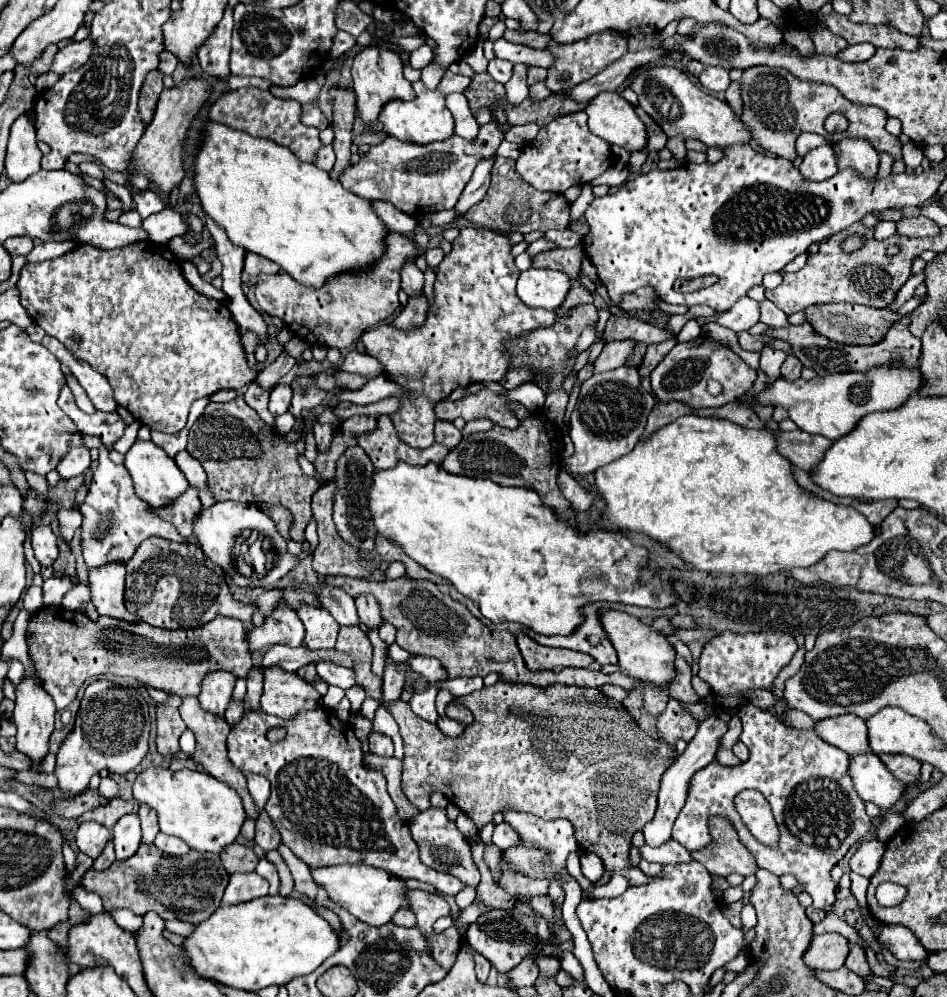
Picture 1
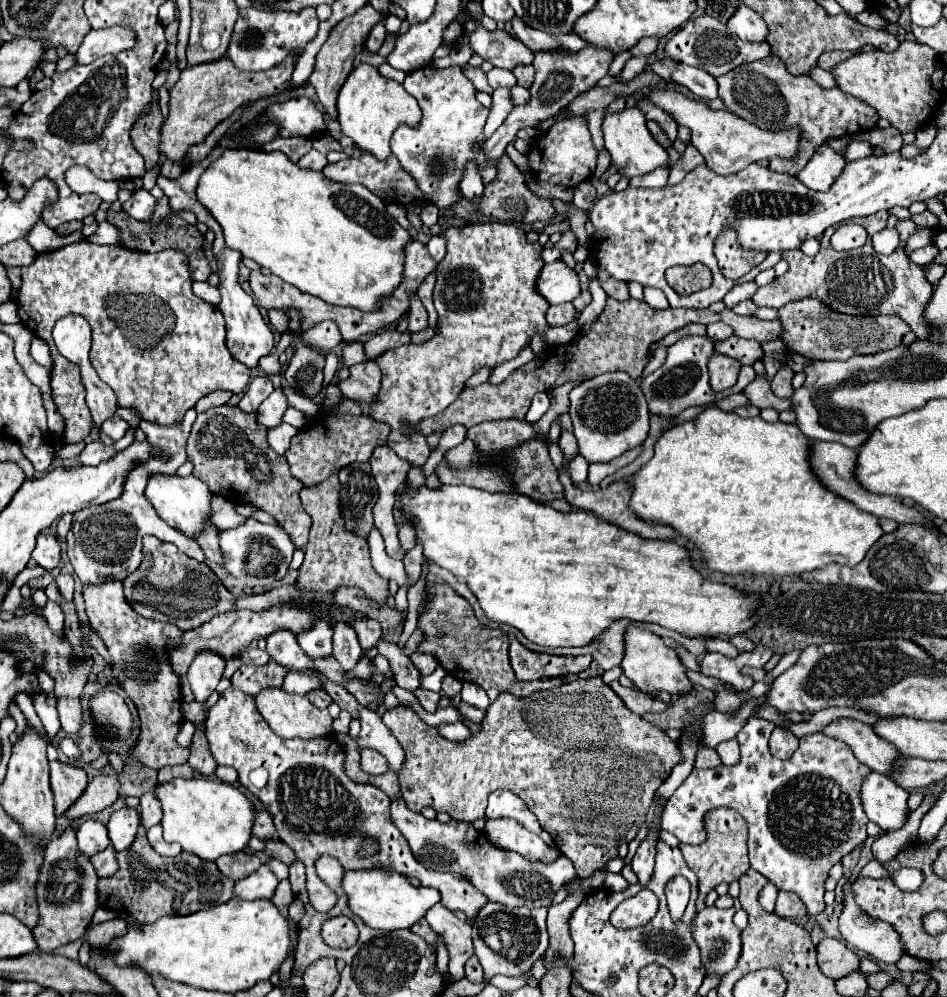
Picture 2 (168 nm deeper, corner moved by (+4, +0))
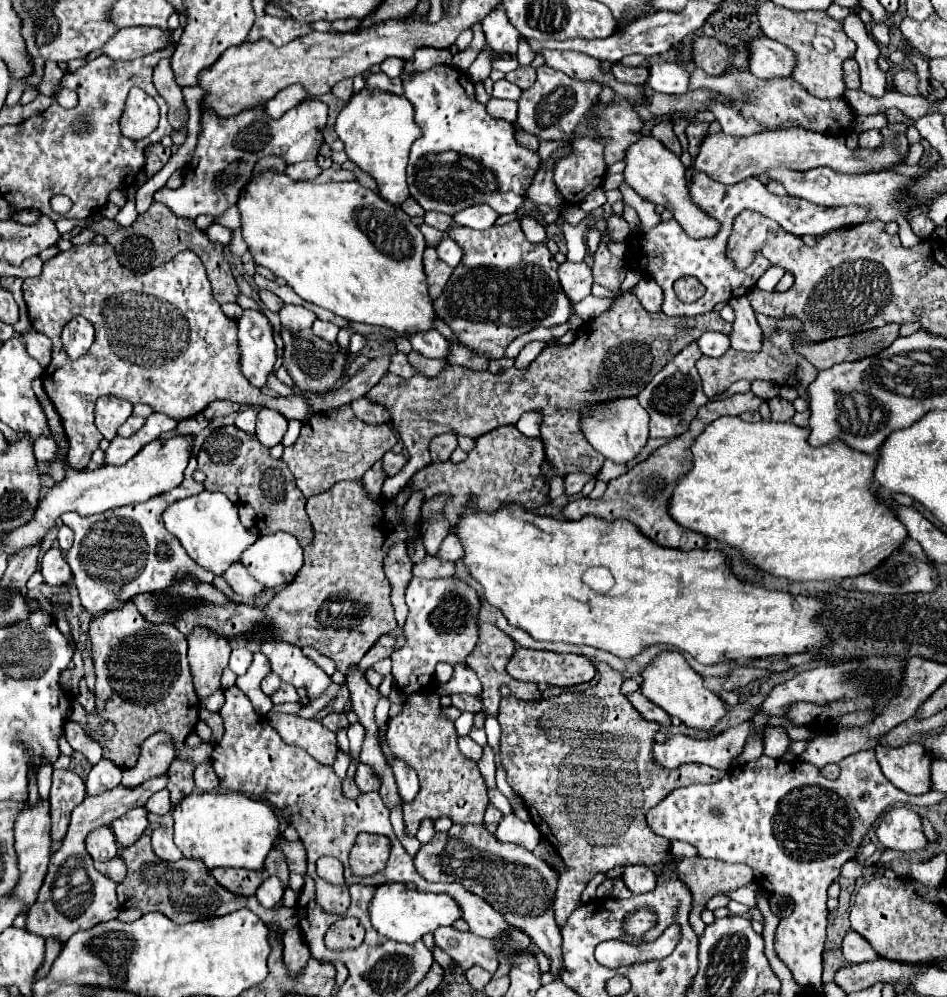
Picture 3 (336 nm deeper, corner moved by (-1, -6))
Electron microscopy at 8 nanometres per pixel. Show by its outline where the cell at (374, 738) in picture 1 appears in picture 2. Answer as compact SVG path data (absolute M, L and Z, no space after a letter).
M365 748L361 752L361 770L371 774L371 776L379 776L387 772L387 760L383 760L383 756L379 756L379 752Z

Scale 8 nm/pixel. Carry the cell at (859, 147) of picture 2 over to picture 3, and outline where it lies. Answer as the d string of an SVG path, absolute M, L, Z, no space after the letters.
M866 130L860 134L860 146L876 148L876 146L880 146L880 138L882 138L880 130Z

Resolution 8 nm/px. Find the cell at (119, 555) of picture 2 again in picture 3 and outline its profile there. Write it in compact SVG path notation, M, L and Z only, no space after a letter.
M196 456L190 458L184 472L184 480L178 488L170 490L168 494L150 498L148 502L116 508L104 512L102 516L86 516L86 518L78 514L62 516L62 522L74 530L74 544L66 554L66 562L72 568L82 606L88 612L100 614L110 604L124 604L126 600L130 600L140 592L164 590L186 574L198 578L200 582L214 580L214 574L210 570L196 566L196 562L188 558L178 538L172 536L162 522L162 512L166 510L168 504L204 490L202 484L194 482L192 478L194 470L196 470Z

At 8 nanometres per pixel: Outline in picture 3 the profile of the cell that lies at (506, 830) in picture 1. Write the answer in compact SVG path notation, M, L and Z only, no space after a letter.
M510 814L500 820L496 838L500 842L514 842L526 850L534 850L540 842L542 834L532 822L522 822L516 814Z

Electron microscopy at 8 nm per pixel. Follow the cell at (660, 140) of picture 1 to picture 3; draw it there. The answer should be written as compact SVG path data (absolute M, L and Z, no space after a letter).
M662 120L660 124L656 124L654 128L652 128L652 136L654 138L658 138L668 150L672 150L674 154L682 154L682 146L680 146L680 142L678 142L678 138L676 138L676 134L672 132L672 124L668 122L668 120Z

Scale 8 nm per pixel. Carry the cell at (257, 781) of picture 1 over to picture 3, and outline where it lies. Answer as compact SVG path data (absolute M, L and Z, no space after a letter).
M204 762L194 770L194 780L196 780L196 788L200 792L210 792L210 790L220 788L220 780L216 778L216 772L212 770L210 762Z

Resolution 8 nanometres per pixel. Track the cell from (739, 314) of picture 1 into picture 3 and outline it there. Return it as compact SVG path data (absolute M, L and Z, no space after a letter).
M708 332L708 334L702 334L702 338L698 340L698 346L702 354L716 358L716 356L722 356L730 348L730 336L720 334L720 332Z

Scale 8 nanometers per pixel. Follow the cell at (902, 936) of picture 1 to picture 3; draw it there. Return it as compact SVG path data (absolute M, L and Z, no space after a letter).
M854 930L846 932L842 940L842 952L844 952L844 958L852 964L876 960L876 952L872 950L872 946L868 946L868 942L864 942L864 938L860 938L860 934L856 934Z

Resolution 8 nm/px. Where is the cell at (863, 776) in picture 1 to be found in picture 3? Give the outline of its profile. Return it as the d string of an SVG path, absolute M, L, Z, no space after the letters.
M906 804L894 806L888 812L884 812L876 828L876 836L882 846L900 852L918 850L926 846L926 838L920 826L920 816Z

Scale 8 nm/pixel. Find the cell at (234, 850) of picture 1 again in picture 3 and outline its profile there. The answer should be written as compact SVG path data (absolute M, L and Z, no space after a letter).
M214 868L212 876L218 880L218 884L228 888L230 892L240 896L252 896L256 888L264 882L266 874L264 870L252 872L244 868Z

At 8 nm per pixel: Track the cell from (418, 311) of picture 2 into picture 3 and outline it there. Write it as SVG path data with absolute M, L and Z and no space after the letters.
M424 330L424 334L412 334L410 344L426 358L446 358L448 340L438 330Z

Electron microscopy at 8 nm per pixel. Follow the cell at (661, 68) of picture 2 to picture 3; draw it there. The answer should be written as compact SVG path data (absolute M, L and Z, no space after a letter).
M614 64L612 68L612 74L618 82L624 82L624 84L644 84L648 80L648 70L646 66L638 66L638 68L630 68L630 66L624 66L624 64Z

